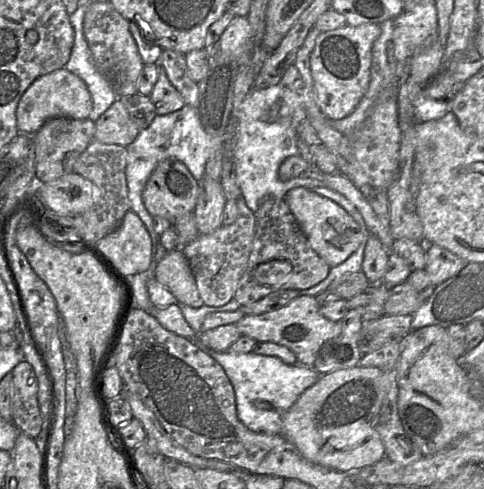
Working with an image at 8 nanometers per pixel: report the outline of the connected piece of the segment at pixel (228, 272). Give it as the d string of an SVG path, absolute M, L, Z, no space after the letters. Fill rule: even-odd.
M242 195L236 199L238 216L230 225L221 225L210 234L199 234L182 250L187 259L204 305L218 307L227 304L246 269L254 239L255 215Z

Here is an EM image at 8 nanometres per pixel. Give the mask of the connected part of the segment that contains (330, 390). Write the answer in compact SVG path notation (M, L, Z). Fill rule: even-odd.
M357 365L329 372L321 375L283 414L281 435L303 458L326 468L347 472L372 465L386 456L383 441L377 430L378 415L385 396L383 371L378 367Z

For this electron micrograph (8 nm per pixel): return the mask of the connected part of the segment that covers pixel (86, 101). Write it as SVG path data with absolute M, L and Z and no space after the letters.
M61 68L38 77L24 92L16 109L17 128L20 133L33 136L51 118L86 119L92 109L93 101L85 82Z

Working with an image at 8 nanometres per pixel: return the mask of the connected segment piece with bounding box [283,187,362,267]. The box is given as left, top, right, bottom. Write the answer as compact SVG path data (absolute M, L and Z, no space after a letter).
M304 187L289 190L283 199L289 206L312 249L330 267L335 267L344 262L360 246L362 232L358 223L336 202Z

